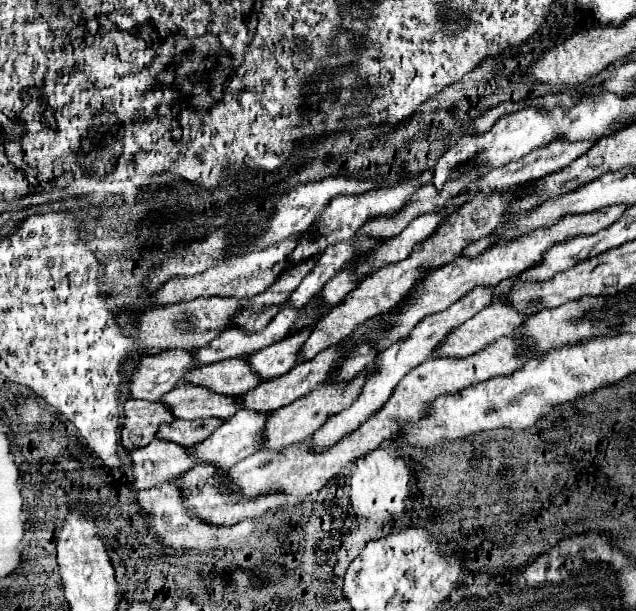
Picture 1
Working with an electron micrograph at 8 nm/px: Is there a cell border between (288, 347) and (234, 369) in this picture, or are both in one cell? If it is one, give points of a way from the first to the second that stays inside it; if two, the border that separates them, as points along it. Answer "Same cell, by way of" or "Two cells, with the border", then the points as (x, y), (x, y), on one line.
Two cells, with the border (244, 357), (244, 361), (248, 363), (248, 365), (252, 368), (252, 373), (262, 381)

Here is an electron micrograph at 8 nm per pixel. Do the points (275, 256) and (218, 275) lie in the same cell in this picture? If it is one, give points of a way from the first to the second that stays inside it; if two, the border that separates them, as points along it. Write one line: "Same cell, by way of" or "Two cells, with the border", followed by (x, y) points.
Same cell, by way of (253, 261)

